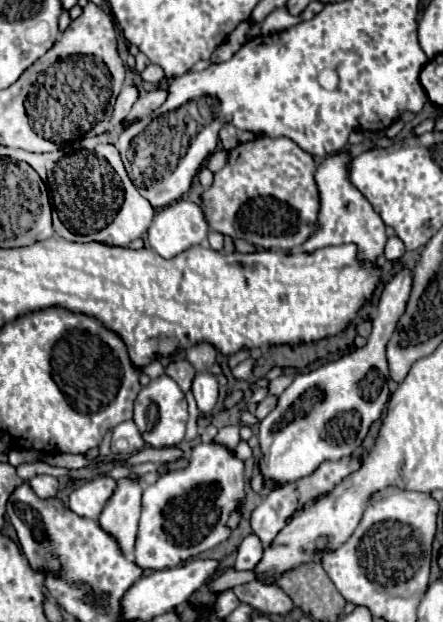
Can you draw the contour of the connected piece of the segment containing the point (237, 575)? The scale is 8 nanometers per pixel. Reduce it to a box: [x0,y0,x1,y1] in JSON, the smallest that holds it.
[210,569,256,591]

